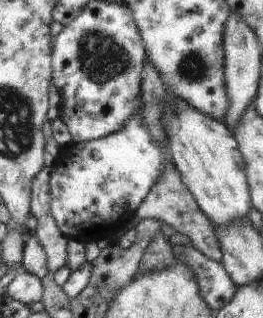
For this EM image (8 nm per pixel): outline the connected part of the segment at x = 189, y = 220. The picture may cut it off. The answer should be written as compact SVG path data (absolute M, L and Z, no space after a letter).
M175 162L173 166L169 166L163 174L163 178L157 182L157 186L151 190L151 194L147 197L147 200L143 203L143 206L138 208L138 212L135 217L135 221L140 219L145 220L147 218L157 218L175 228L181 234L186 234L191 238L193 245L203 251L211 260L217 262L224 262L223 248L221 248L221 242L217 238L217 232L215 232L215 224L203 212L203 208L199 202L197 202L196 196L191 192L191 189L183 182L183 177L177 169Z

